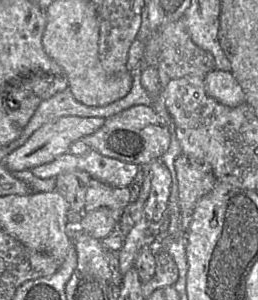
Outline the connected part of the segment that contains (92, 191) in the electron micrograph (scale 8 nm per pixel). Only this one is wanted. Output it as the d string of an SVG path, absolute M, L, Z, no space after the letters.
M90 179L85 196L85 212L106 207L119 222L124 209L130 203L128 187L113 187L98 180Z

